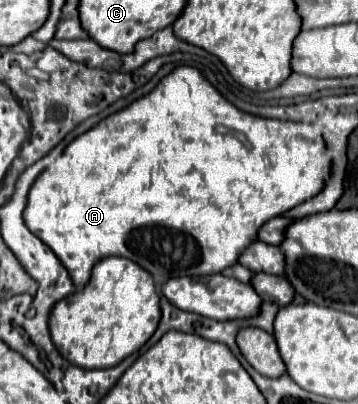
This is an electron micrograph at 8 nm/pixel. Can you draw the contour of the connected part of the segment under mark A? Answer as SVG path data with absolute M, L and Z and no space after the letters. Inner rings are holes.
M178 66L174 72L162 78L160 84L150 94L134 100L124 110L104 118L92 130L78 136L64 150L64 154L56 158L34 182L28 196L24 220L28 220L28 228L32 228L32 232L36 232L36 236L40 236L40 240L44 240L56 252L56 256L60 256L64 266L72 272L72 280L76 280L76 288L84 288L90 282L90 272L94 264L98 264L98 260L108 258L108 256L124 256L124 258L136 260L144 270L152 272L154 278L170 280L170 278L180 278L180 276L208 276L208 274L220 274L222 270L238 264L242 250L246 250L250 244L258 240L258 232L268 220L282 216L284 212L318 196L324 190L330 176L332 176L332 154L326 146L320 126L262 118L262 116L242 112L230 100L226 100L202 76L198 68ZM232 132L240 132L242 138L248 142L248 146L242 146L242 138L234 138Z

